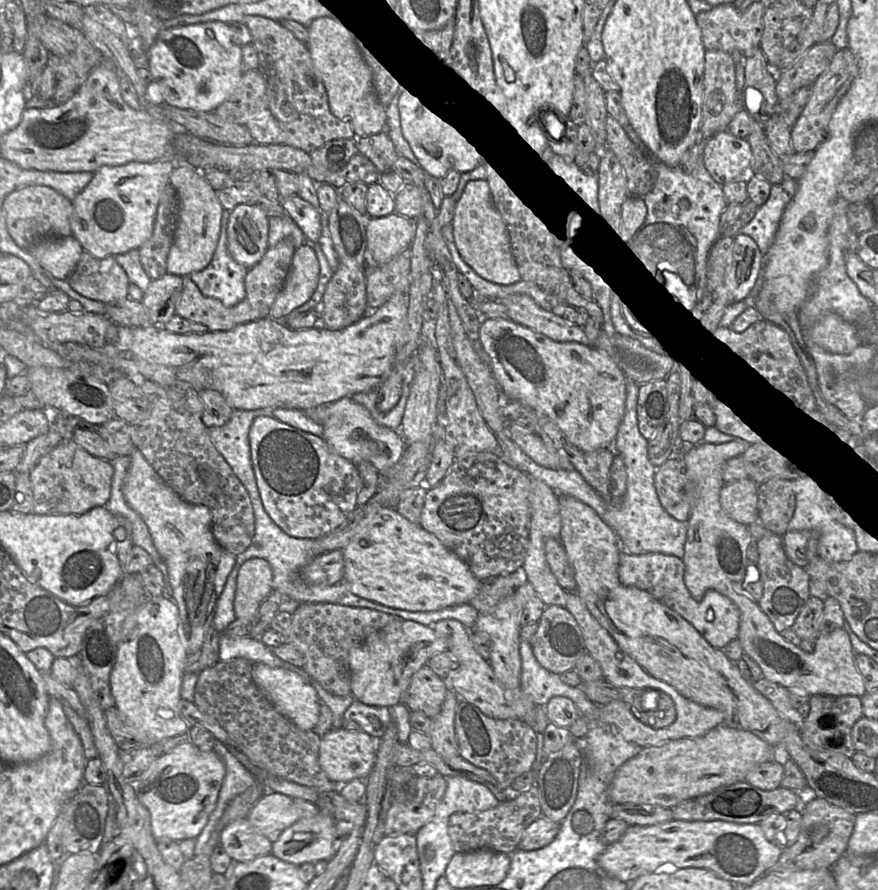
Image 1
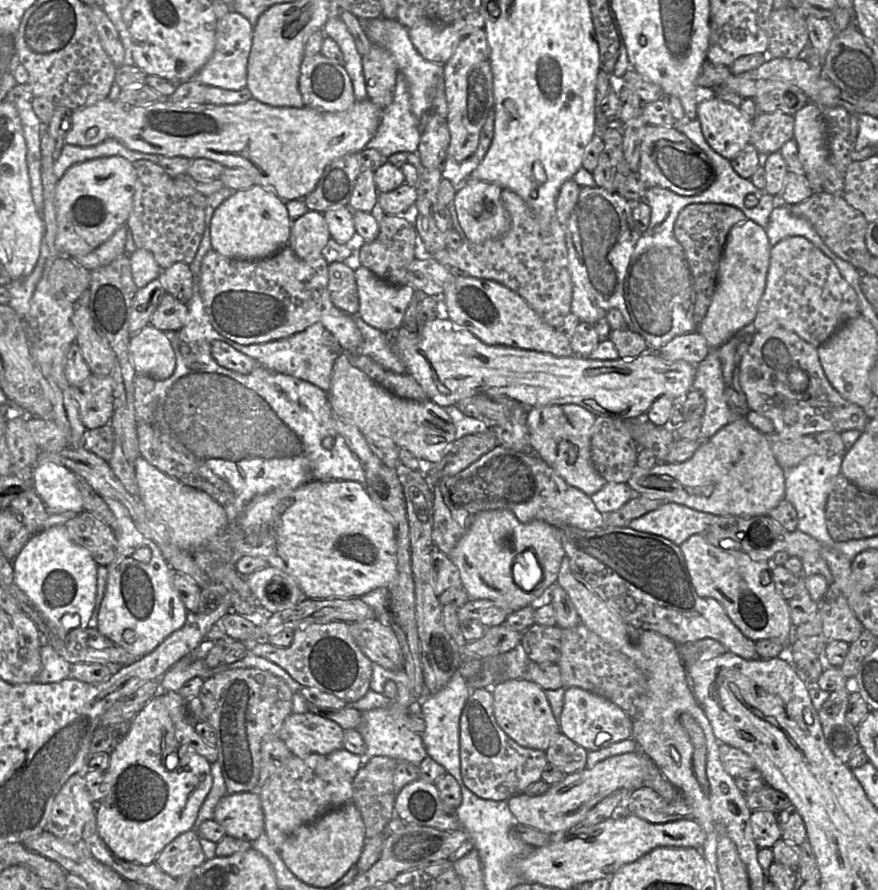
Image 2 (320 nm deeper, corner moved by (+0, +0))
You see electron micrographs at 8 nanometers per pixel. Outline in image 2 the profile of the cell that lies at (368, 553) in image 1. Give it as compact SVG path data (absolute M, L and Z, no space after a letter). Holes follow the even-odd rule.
M351 480L310 481L294 490L275 489L265 494L255 496L245 507L241 514L233 541L233 550L237 557L257 556L264 558L269 566L281 569L292 576L306 595L306 598L350 598L361 597L378 587L390 589L397 576L397 545L394 523L389 514L371 499L364 486Z

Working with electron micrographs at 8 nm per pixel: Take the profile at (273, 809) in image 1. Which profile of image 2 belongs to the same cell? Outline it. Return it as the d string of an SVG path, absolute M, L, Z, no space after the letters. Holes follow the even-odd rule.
M258 791L227 793L216 805L213 819L225 829L227 836L249 842L265 831Z

